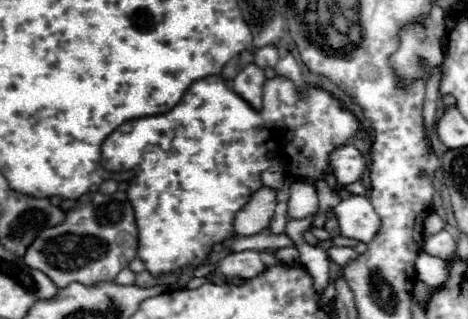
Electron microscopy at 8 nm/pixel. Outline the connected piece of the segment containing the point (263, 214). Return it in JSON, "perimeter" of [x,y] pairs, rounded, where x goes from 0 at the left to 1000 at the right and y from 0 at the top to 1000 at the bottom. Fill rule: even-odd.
{"perimeter":[[[564,583],[556,602],[547,602],[500,690],[504,740],[538,740],[564,727],[585,665],[585,639],[590,639],[585,596]]]}

